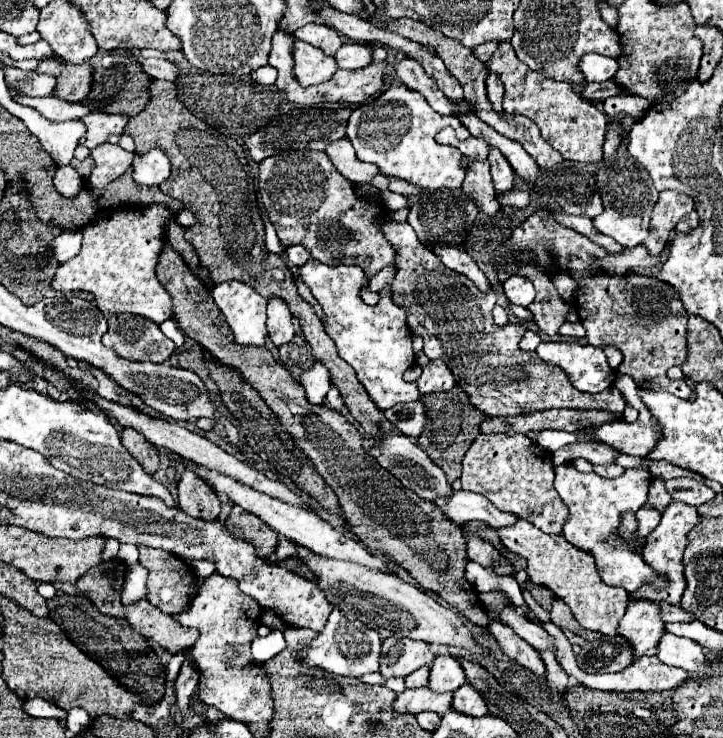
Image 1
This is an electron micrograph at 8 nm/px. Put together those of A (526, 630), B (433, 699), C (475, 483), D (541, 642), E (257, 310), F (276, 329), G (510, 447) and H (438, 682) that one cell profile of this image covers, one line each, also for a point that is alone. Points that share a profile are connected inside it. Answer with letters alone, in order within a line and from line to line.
A D
B
C G
E
F
H

